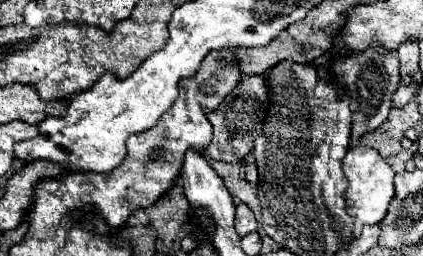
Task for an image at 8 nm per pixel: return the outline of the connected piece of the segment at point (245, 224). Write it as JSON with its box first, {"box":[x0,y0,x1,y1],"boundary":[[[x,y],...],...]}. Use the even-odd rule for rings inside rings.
{"box":[235,204,257,236],"boundary":[[[237,204],[235,228],[237,228],[237,234],[239,234],[239,236],[245,236],[245,234],[251,234],[251,232],[257,230],[255,216],[253,216],[253,212],[251,212],[245,204]]]}

